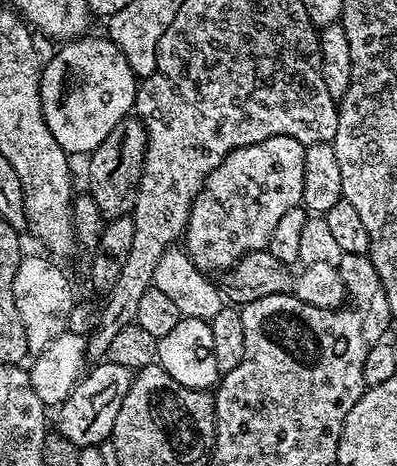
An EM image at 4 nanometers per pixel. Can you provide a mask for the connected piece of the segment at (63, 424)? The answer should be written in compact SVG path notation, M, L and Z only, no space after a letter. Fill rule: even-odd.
M108 359L94 364L78 381L67 400L56 410L56 432L78 447L97 447L102 444L100 441L108 442L113 436L119 407L123 407L123 399L127 399L127 391L131 391L134 376L134 370L119 367L119 363L111 363Z

